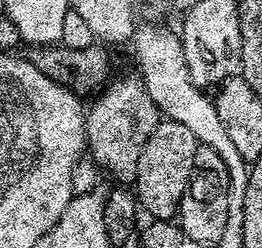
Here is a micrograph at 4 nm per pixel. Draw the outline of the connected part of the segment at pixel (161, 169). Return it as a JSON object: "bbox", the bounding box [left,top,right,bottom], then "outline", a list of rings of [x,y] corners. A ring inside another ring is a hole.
{"bbox":[134,119,197,219],"outline":[[[162,119],[151,132],[142,150],[142,155],[138,158],[137,173],[134,180],[137,202],[149,218],[172,219],[177,216],[180,200],[188,186],[188,180],[192,177],[194,155],[197,148],[194,134],[186,131],[186,126],[182,123]],[[183,141],[185,141],[185,145],[180,145]],[[168,145],[180,146],[177,149],[171,149]]]}

